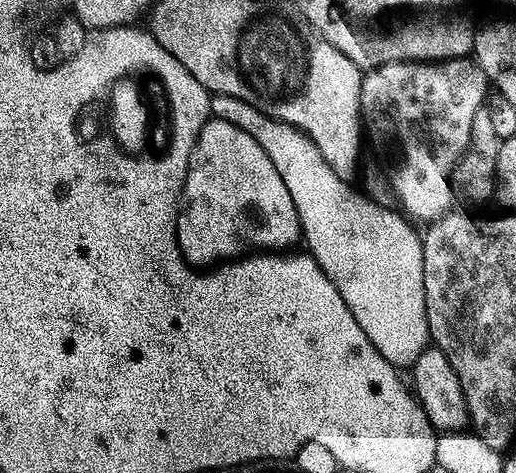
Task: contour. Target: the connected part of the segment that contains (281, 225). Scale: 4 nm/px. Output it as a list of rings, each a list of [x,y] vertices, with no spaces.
[[[211,117],[202,126],[181,197],[184,202],[186,198],[186,207],[176,214],[176,241],[191,267],[206,268],[209,262],[234,260],[251,248],[282,252],[302,238],[298,213],[276,164],[268,160],[268,152],[249,132],[223,118]]]

